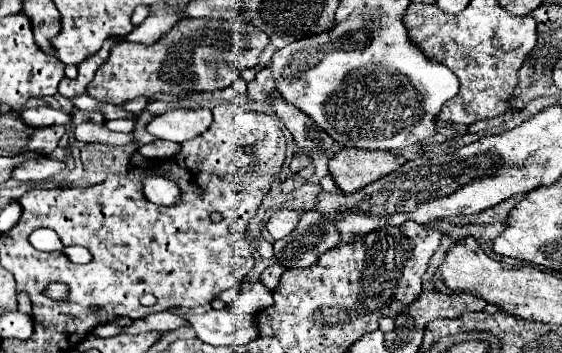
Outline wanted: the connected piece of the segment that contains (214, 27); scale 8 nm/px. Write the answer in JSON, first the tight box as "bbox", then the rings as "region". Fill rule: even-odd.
{"bbox":[87,18,269,106],"region":[[[185,18],[177,22],[159,42],[153,46],[137,44],[137,42],[119,42],[111,48],[109,58],[95,72],[93,82],[87,88],[87,94],[97,102],[107,102],[121,106],[125,100],[133,100],[137,96],[151,98],[155,94],[169,94],[173,98],[183,98],[189,92],[215,92],[231,86],[235,78],[241,76],[243,70],[253,68],[259,62],[259,54],[269,44],[269,36],[265,36],[255,26],[243,22],[241,18],[233,18],[227,22],[211,20],[211,42],[209,42],[209,20]]]}

